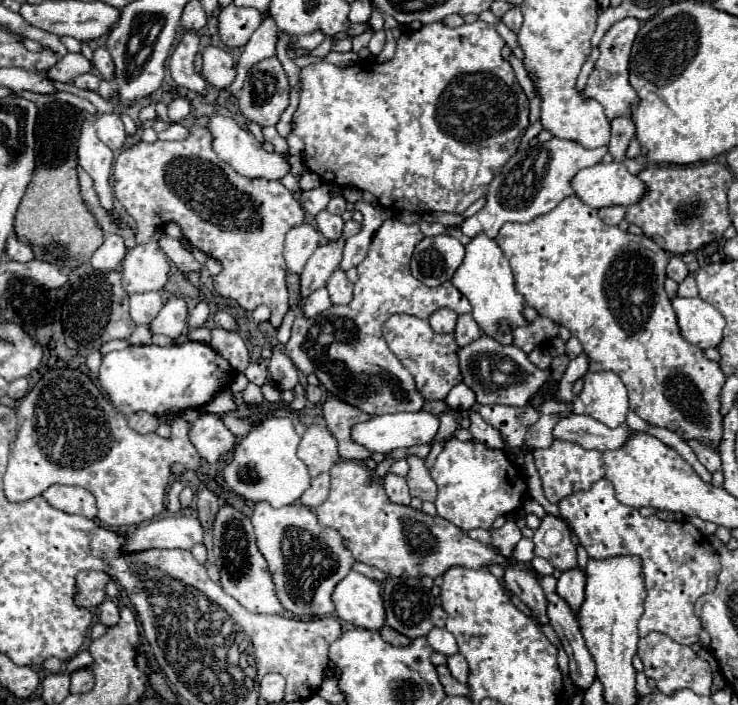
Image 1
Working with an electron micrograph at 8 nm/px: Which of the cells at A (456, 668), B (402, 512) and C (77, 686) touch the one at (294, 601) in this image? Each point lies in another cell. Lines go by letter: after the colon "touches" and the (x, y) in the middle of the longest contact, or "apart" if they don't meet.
A: apart
B: touches (337, 532)
C: apart

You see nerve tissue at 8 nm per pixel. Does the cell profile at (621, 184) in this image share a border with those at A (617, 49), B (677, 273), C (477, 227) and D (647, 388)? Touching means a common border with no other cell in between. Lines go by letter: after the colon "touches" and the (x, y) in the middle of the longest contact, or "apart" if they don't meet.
A: apart
B: apart
C: touches (577, 173)
D: touches (585, 203)

